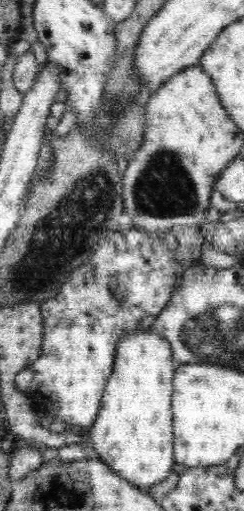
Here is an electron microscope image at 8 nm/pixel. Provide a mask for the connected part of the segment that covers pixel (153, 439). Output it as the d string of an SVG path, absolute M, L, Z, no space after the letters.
M135 331L135 333L125 333L119 341L115 343L115 361L113 361L113 371L109 376L107 385L104 387L104 392L101 400L101 407L93 425L89 427L88 430L84 431L87 435L90 447L92 447L92 456L97 460L101 460L103 463L107 464L115 474L119 477L123 477L125 482L129 482L136 486L137 488L148 492L152 486L157 486L167 480L171 473L173 472L173 465L175 465L175 460L173 459L173 428L172 428L172 393L173 393L173 378L175 375L176 364L172 358L172 349L170 343L162 338L162 335L157 335L153 331Z

